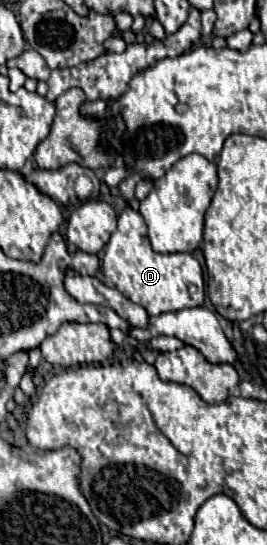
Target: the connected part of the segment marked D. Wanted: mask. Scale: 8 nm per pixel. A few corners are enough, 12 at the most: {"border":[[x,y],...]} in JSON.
{"border":[[119,214],[101,270],[151,316],[201,306],[191,254],[153,252],[143,216]]}

